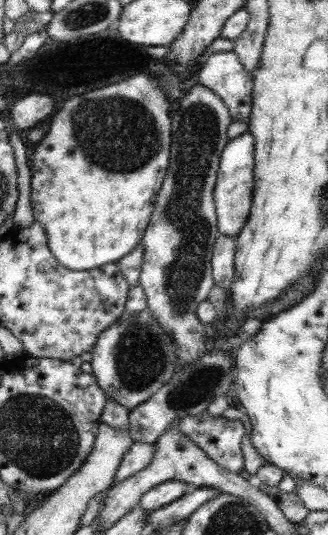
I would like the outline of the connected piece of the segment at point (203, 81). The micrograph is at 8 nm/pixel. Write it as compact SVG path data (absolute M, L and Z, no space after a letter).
M211 53L194 78L199 85L221 99L231 120L249 122L252 76L239 64L235 53Z

